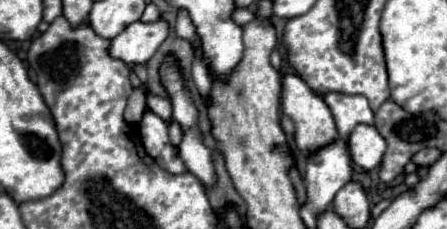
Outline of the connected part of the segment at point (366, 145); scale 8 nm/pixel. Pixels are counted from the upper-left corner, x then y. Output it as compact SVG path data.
M357 124L347 142L349 142L349 152L353 154L353 164L357 164L359 168L373 170L381 164L385 152L385 140L381 138L375 126Z

